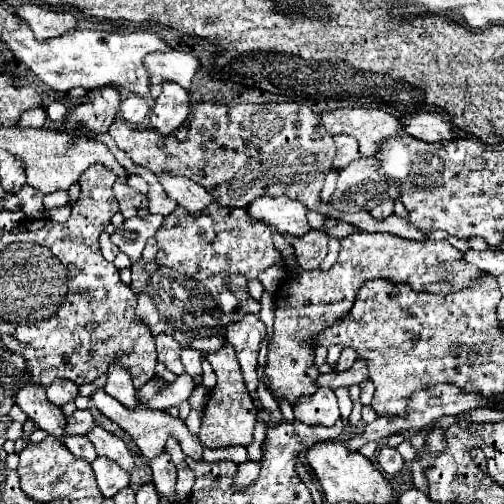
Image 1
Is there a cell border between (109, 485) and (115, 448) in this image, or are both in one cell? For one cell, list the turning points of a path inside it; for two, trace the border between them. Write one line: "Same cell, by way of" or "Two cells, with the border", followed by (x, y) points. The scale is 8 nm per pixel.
Two cells, with the border (99, 457), (106, 457), (110, 460), (114, 460), (116, 464), (119, 464), (124, 470), (126, 470), (126, 472), (128, 472), (129, 475), (131, 475)

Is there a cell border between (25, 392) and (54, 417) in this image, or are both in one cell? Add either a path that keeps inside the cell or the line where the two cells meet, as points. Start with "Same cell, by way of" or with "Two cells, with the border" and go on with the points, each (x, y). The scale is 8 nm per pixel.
Same cell, by way of (32, 406), (45, 410)

